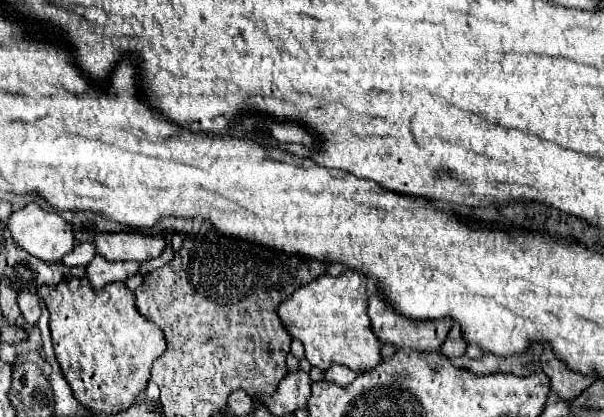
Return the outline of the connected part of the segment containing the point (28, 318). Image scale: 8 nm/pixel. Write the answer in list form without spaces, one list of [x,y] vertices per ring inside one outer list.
[[[23,289],[19,291],[19,307],[23,313],[23,319],[27,325],[35,325],[39,315],[41,315],[41,307],[39,307],[39,295],[35,291]]]

